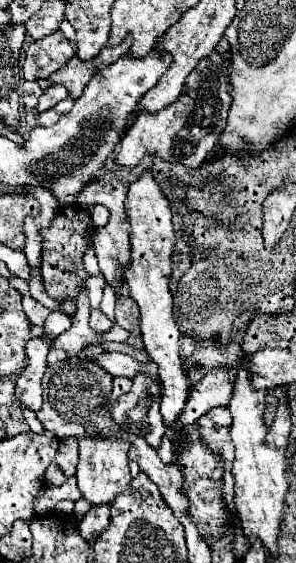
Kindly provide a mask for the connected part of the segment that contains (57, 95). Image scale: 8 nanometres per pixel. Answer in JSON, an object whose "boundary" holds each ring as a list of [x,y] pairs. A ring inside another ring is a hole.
{"boundary":[[[49,86],[49,88],[43,92],[41,100],[39,100],[37,114],[43,114],[45,110],[53,108],[57,102],[61,102],[61,100],[65,100],[65,98],[67,98],[67,92],[63,90],[63,86]]]}

